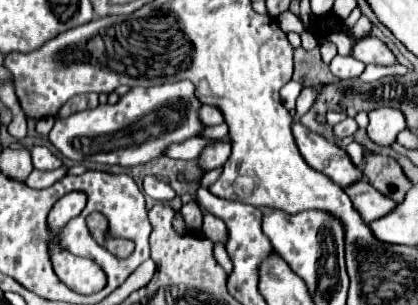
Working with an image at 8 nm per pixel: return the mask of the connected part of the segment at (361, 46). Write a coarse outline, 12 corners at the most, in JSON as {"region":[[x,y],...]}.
{"region":[[375,36],[357,40],[351,56],[365,64],[395,64],[393,52]]}

